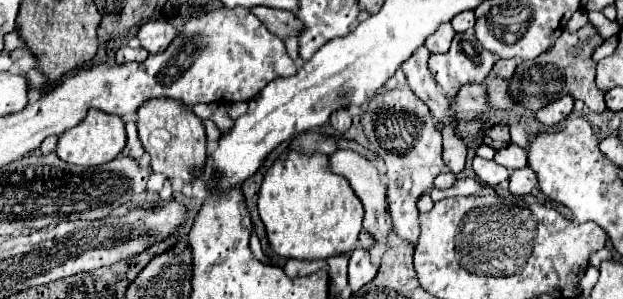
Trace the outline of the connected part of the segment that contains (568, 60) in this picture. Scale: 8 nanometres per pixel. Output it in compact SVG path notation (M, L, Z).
M588 22L578 32L562 32L556 44L544 52L542 56L534 60L526 60L518 64L516 76L510 80L510 92L512 96L532 110L536 114L540 108L548 106L552 98L560 98L562 94L570 94L578 100L582 100L592 112L604 112L604 90L600 90L594 82L596 76L596 62L592 60L592 52L604 42L604 38L598 34L598 30Z

